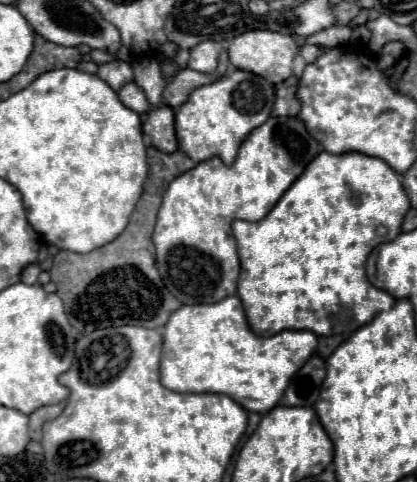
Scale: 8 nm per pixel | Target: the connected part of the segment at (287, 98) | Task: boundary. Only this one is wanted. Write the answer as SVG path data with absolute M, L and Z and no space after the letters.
M292 75L284 83L276 85L276 103L274 103L274 109L272 109L274 117L278 117L278 115L298 115L300 113L302 103L296 97L298 81L300 81L300 77Z

